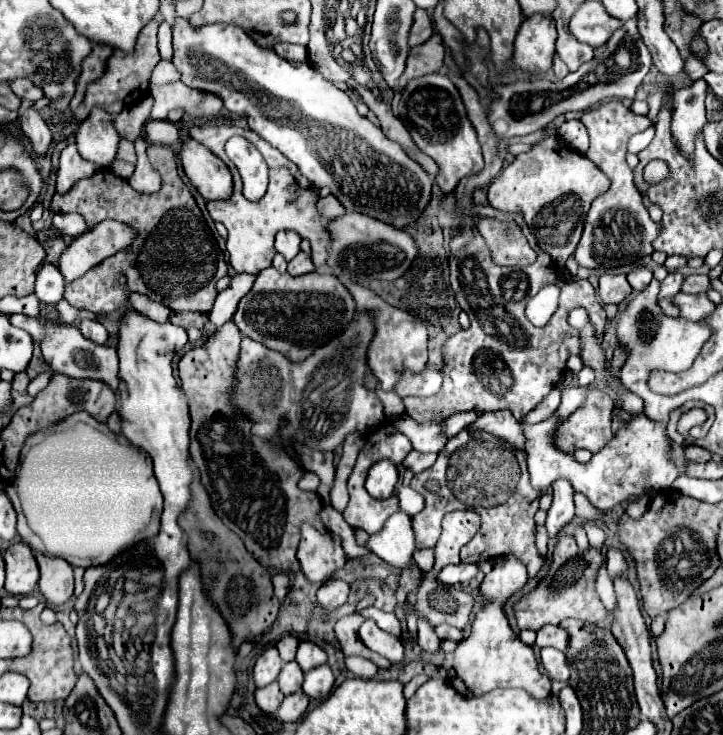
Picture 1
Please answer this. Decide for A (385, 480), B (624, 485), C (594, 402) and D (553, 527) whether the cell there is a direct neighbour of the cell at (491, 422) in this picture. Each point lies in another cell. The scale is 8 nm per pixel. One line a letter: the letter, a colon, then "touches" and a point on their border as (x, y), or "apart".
A: apart
B: touches (525, 440)
C: apart
D: apart

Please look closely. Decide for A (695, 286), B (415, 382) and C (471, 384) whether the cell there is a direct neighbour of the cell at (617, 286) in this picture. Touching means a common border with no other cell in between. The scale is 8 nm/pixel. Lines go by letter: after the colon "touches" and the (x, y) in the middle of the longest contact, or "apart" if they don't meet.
A: apart
B: apart
C: touches (597, 297)

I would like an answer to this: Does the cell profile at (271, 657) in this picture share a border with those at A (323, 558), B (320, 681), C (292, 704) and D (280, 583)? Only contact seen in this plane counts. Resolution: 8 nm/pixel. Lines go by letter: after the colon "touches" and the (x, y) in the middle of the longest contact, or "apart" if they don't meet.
A: apart
B: apart
C: apart
D: apart

